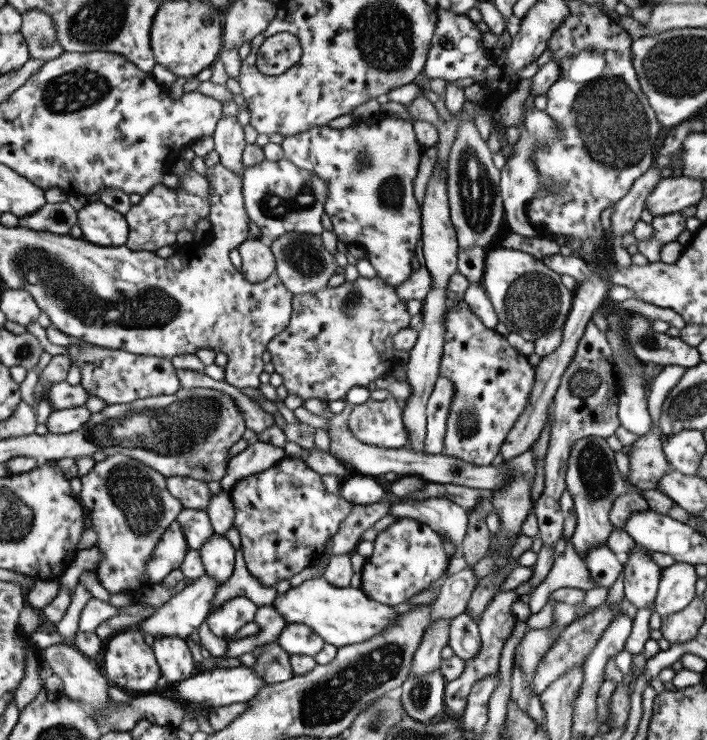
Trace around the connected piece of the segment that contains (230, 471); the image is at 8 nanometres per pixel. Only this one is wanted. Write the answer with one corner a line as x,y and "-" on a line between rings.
251,441
247,448
227,460
225,474
219,480
222,491
229,492
235,482
275,466
285,456
287,455
282,448

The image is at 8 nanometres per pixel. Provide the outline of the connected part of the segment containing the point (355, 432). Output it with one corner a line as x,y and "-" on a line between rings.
388,396
382,402
367,399
363,404
352,406
347,427
351,435
368,446
385,449
408,448
409,432
404,426
403,406

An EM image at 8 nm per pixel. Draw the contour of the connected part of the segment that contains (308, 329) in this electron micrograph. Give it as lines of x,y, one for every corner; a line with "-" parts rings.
359,276
335,288
325,286
317,291
292,295
291,308
287,326
267,343
266,358
273,364
274,372
283,379
282,385
287,393
302,401
311,398
325,403
343,401
350,388
366,387
380,376
388,374
394,364
392,336
409,327
410,316
405,310
405,302
395,296
394,286
389,286
377,276

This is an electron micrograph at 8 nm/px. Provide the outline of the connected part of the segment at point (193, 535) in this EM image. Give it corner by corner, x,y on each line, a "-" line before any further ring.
182,509
176,521
181,525
188,548
198,550
214,534
205,511

